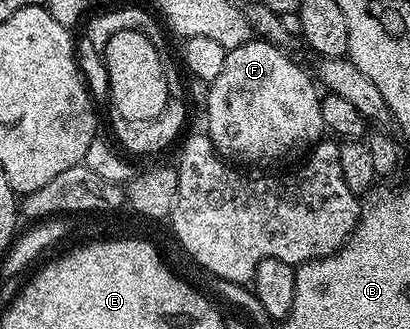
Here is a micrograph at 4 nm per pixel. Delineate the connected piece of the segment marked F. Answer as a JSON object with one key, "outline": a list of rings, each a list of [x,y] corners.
{"outline":[[[251,40],[240,48],[226,51],[224,68],[220,76],[209,83],[209,94],[204,105],[205,133],[210,135],[214,149],[223,159],[246,168],[266,166],[269,162],[282,162],[285,158],[292,157],[297,150],[309,151],[323,141],[326,125],[324,116],[320,116],[322,100],[319,87],[315,79],[309,73],[306,75],[293,60],[295,59],[289,53],[261,40]]]}

